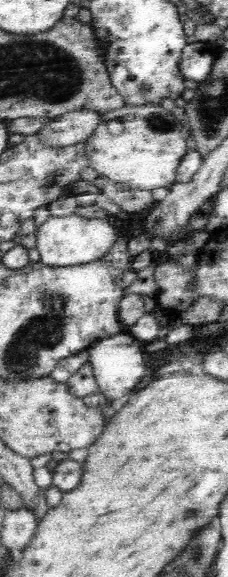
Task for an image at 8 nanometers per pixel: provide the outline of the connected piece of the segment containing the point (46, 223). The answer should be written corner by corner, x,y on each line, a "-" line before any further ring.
72,214
70,216
47,216
36,224
33,232
36,236
36,250
40,253
40,262
49,267
67,267
92,262
100,258
116,238
116,229
102,218
86,218

